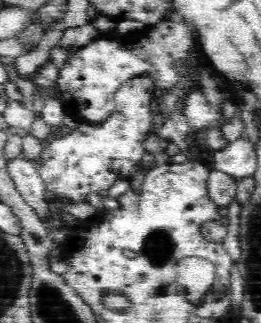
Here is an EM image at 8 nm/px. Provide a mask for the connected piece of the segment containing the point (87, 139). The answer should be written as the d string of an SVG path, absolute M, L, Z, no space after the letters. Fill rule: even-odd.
M132 78L115 92L114 111L106 122L87 125L82 122L65 136L50 137L42 142L40 164L34 160L32 167L38 171L46 192L52 194L57 206L88 202L93 192L105 193L118 180L130 181L132 168L139 165L144 156L142 138L152 122L152 90L150 78Z

